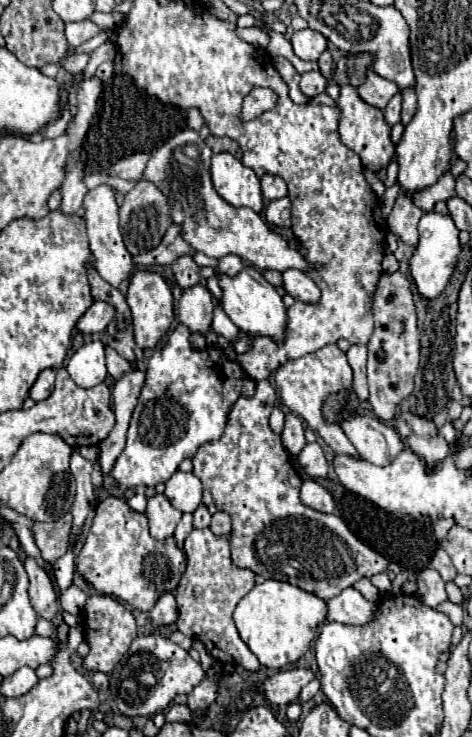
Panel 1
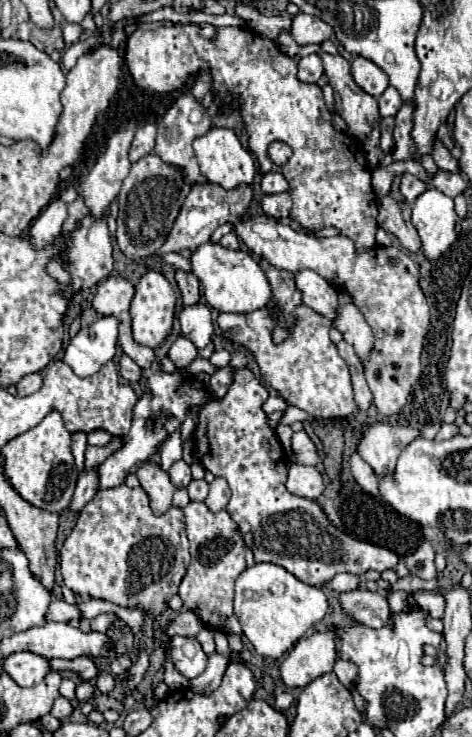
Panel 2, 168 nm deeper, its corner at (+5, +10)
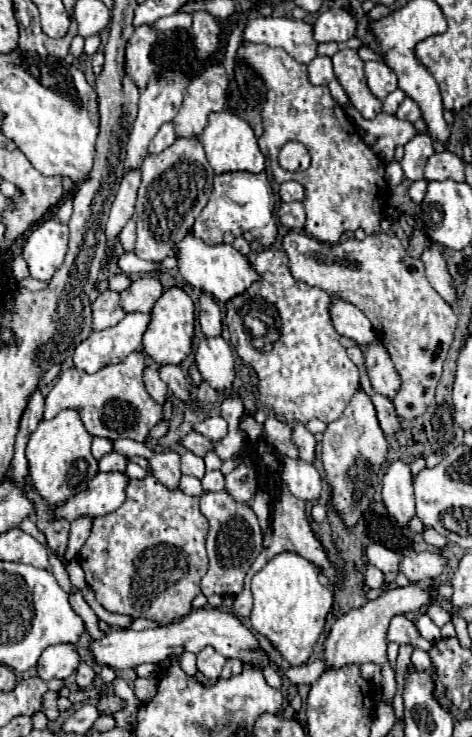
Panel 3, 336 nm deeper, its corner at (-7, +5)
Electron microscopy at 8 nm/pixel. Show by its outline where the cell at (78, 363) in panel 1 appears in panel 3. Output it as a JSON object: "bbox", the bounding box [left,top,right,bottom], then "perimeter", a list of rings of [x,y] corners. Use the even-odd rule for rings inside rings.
{"bbox":[74,314,150,374],"perimeter":[[[126,314],[116,326],[92,332],[74,350],[74,366],[88,374],[98,372],[108,364],[122,362],[130,352],[142,348],[142,336],[148,328],[150,314]]]}

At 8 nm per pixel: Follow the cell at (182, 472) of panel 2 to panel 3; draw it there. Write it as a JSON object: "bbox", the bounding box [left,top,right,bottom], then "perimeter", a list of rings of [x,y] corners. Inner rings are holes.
{"bbox":[182,452,206,478],"perimeter":[[[186,452],[182,456],[182,474],[186,476],[196,476],[196,478],[204,478],[206,470],[204,470],[204,460],[200,456],[196,456],[194,452]]]}

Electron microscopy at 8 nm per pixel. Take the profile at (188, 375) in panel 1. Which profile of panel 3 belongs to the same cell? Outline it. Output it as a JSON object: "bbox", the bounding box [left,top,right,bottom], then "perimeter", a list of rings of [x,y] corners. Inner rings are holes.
{"bbox":[52,472,128,522],"perimeter":[[[110,472],[110,474],[96,474],[86,490],[80,494],[74,494],[64,502],[64,506],[54,506],[52,518],[66,518],[68,522],[90,516],[100,518],[108,512],[114,512],[124,502],[124,488],[128,484],[128,476],[122,472]]]}

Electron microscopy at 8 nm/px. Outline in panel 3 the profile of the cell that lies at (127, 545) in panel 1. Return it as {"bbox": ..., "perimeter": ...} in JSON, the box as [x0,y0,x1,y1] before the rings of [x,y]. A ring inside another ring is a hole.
{"bbox":[80,468,208,624],"perimeter":[[[148,468],[148,474],[146,474],[146,478],[142,478],[142,480],[130,480],[130,484],[126,486],[126,500],[124,500],[124,504],[118,508],[118,510],[114,510],[114,512],[110,512],[110,514],[106,514],[106,516],[102,516],[102,518],[96,518],[94,522],[92,522],[92,530],[90,530],[90,536],[88,536],[88,540],[86,540],[86,544],[82,546],[82,550],[80,550],[80,566],[84,568],[84,572],[86,572],[86,582],[88,582],[88,586],[94,590],[94,594],[96,594],[96,600],[108,610],[108,612],[114,612],[114,614],[128,614],[128,616],[132,616],[132,618],[150,618],[150,620],[156,620],[156,622],[160,622],[160,624],[172,624],[172,622],[176,622],[176,620],[180,620],[180,618],[184,618],[184,616],[188,616],[190,612],[192,612],[192,600],[200,594],[200,578],[206,574],[206,570],[208,570],[208,556],[206,556],[206,548],[204,548],[204,544],[206,544],[206,534],[208,534],[208,518],[204,518],[204,514],[200,514],[200,506],[198,506],[198,496],[186,496],[182,490],[168,490],[164,484],[160,484],[158,480],[156,480],[156,476],[152,474],[152,470]]]}

